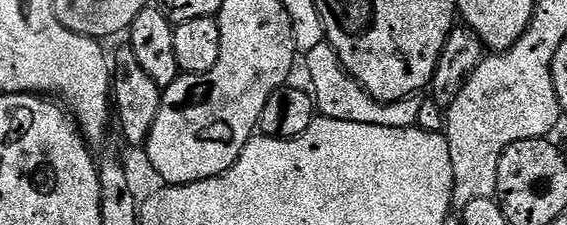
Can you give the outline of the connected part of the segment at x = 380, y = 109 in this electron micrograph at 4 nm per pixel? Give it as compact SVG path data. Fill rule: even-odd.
M328 43L315 47L304 54L303 65L309 72L309 83L314 96L316 110L327 118L340 119L344 122L367 123L368 126L399 127L408 129L416 126L423 99L414 95L403 100L381 102L375 100L356 80L345 72L339 55Z

